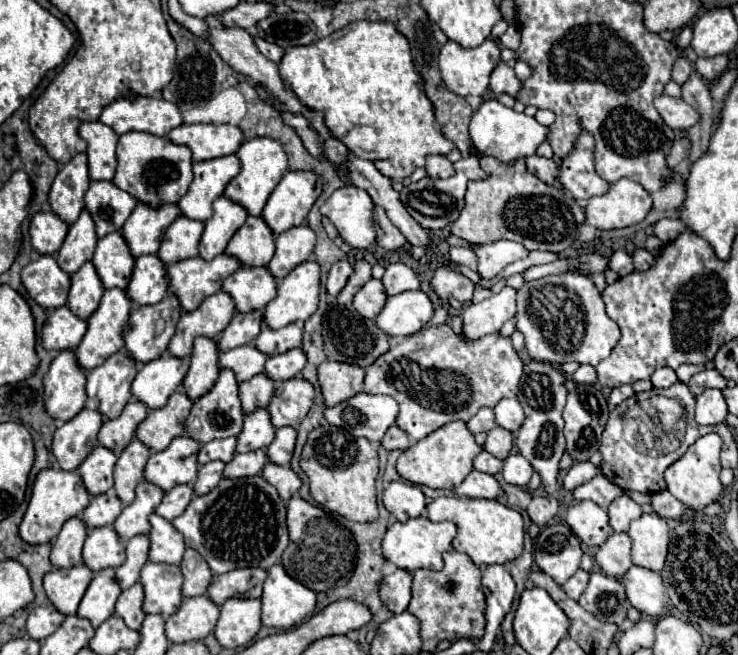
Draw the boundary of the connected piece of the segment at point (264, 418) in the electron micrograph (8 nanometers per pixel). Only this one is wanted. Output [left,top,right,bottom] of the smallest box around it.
[236,408,274,452]

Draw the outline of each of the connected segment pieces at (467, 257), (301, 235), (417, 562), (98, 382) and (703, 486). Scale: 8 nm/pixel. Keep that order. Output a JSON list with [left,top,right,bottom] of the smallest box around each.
[[449,246,477,272],[268,224,316,280],[382,518,456,572],[86,352,138,418],[664,434,722,510]]

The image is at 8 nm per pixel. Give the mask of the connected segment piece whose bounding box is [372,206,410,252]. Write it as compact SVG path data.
M374 206L374 208L376 208L376 212L374 212L372 220L376 224L376 244L382 246L382 248L386 248L386 250L404 248L408 252L410 250L410 244L400 234L400 230L388 220L388 216L384 216L384 210L380 206Z

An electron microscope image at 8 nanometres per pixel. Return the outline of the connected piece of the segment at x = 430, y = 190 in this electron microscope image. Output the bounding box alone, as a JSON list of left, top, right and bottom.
[400,156,486,230]

